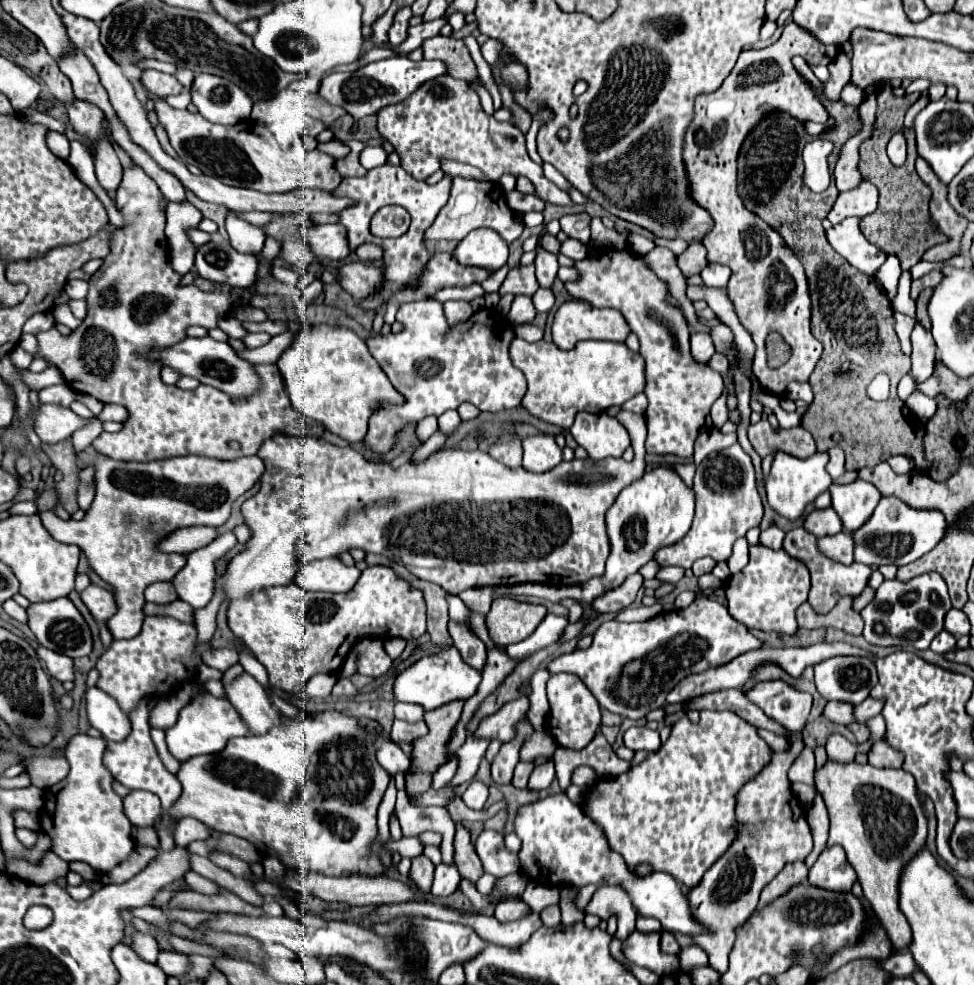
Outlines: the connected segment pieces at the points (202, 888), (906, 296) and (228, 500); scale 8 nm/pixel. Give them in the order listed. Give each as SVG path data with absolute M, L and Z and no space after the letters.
M193 870L188 871L184 878L185 882L193 891L209 896L219 892L219 887L213 881L204 878Z
M902 270L900 280L898 280L898 292L892 298L892 308L894 308L894 312L906 314L916 320L916 302L910 298L910 284L912 284L910 270Z
M190 454L152 462L98 458L94 466L96 496L80 522L62 520L54 512L40 512L40 518L52 538L80 546L94 572L114 586L118 612L106 624L114 640L128 640L142 628L144 588L158 580L172 580L186 564L184 556L158 552L158 536L184 526L222 526L230 518L234 500L262 476L264 462L258 456L224 462Z

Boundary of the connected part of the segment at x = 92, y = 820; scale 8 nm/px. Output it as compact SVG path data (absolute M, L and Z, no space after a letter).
M76 734L66 746L66 760L70 762L68 776L46 790L44 808L40 810L40 828L52 840L52 852L62 860L80 860L92 866L98 874L108 874L134 852L132 824L128 822L122 798L112 790L112 774L102 764L106 750L104 738L90 738Z

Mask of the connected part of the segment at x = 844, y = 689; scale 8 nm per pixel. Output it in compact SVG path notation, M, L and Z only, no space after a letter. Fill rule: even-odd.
M836 656L814 666L816 688L822 698L860 704L878 682L876 666L870 658Z

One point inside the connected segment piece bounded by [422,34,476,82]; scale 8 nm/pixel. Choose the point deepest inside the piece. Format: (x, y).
(454, 52)

